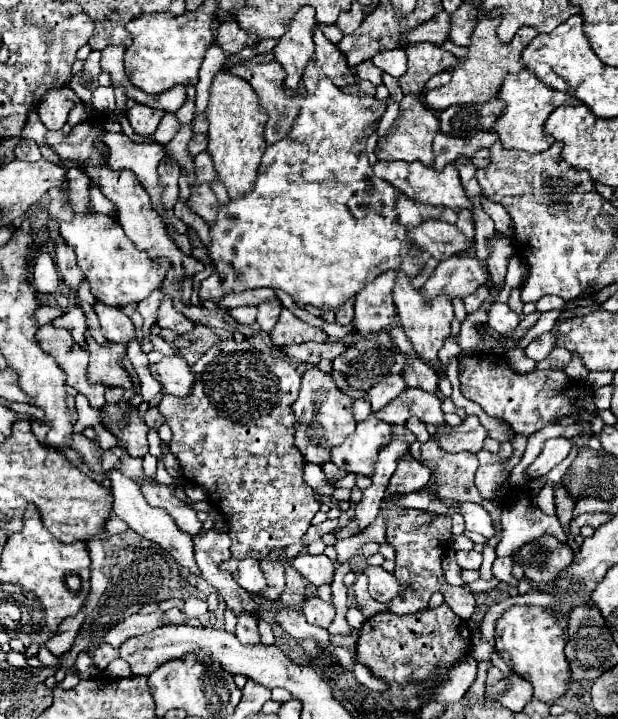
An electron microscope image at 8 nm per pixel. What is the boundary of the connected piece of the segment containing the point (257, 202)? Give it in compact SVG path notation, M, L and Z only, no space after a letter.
M321 78L313 94L297 92L295 98L299 100L299 116L283 140L267 146L253 188L241 198L219 206L217 220L209 224L211 244L207 250L215 270L199 286L201 300L219 302L233 292L269 286L285 290L295 302L303 302L303 306L311 304L321 310L337 310L381 272L403 268L407 276L417 276L425 266L423 258L405 258L405 248L411 244L405 232L419 222L439 218L441 208L415 202L403 192L397 192L389 182L373 176L365 152L365 126L383 116L385 102L345 94L329 78Z

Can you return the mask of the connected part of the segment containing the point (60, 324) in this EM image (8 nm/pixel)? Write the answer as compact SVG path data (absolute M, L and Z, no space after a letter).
M73 306L69 308L61 318L53 320L53 324L57 328L67 328L73 336L73 340L81 346L81 348L87 348L85 344L85 332L87 332L87 324L85 324L85 314L79 306Z

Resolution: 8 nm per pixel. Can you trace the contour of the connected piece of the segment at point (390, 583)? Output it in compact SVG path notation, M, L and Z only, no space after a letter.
M365 566L361 574L369 578L369 594L379 602L389 602L401 592L401 584L395 580L395 576L385 572L381 566Z

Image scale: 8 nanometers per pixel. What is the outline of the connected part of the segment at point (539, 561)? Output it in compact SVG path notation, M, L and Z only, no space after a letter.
M543 534L541 538L527 542L513 556L523 566L525 578L543 584L551 584L573 560L571 548L553 534Z

